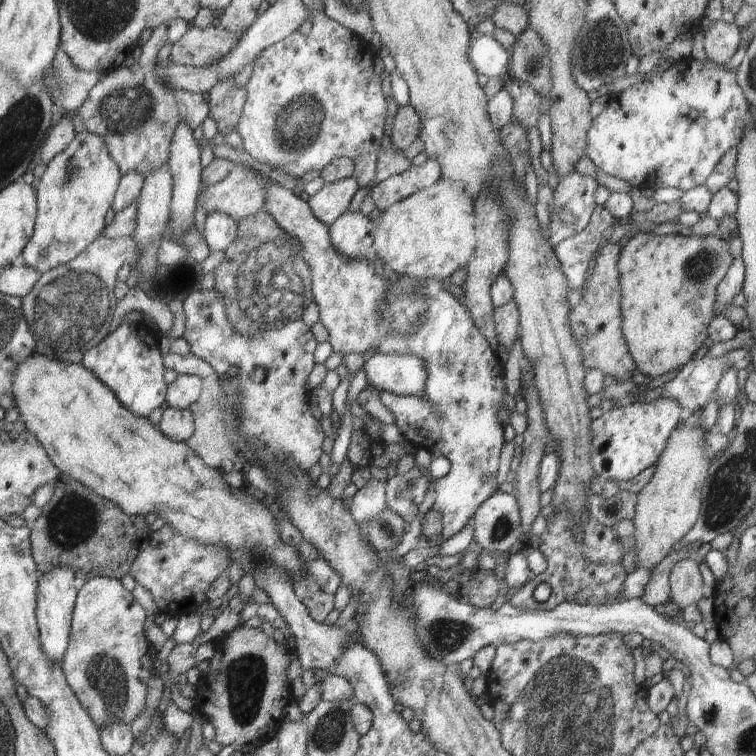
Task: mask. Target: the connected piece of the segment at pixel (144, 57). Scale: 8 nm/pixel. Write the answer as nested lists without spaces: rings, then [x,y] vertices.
[[[167,26],[152,30],[148,41],[141,47],[141,56],[132,68],[120,65],[118,70],[103,76],[88,93],[78,108],[86,131],[98,134],[108,146],[110,156],[120,172],[138,172],[146,178],[150,172],[166,166],[174,130],[180,124],[180,106],[173,92],[154,74],[157,54],[166,43]]]

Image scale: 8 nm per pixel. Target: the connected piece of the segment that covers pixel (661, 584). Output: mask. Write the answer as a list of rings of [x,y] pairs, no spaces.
[[[699,541],[688,543],[688,546],[684,545],[680,550],[671,552],[662,562],[656,564],[651,574],[652,577],[642,594],[642,602],[651,607],[660,606],[660,604],[666,605],[668,598],[670,598],[668,578],[671,568],[681,560],[695,559],[700,546],[702,543]]]

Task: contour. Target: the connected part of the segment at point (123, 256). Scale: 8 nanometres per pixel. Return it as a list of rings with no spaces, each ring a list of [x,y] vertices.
[[[133,235],[111,239],[98,236],[74,260],[45,272],[38,284],[21,298],[24,318],[36,340],[35,352],[52,360],[81,364],[84,354],[98,346],[110,332],[117,306],[114,284],[124,264],[138,262],[138,244]]]

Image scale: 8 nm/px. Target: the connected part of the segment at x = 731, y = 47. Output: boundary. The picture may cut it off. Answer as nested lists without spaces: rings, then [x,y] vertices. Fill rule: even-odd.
[[[724,20],[712,22],[702,32],[706,56],[711,62],[718,65],[730,62],[742,42],[741,29],[736,24]]]

